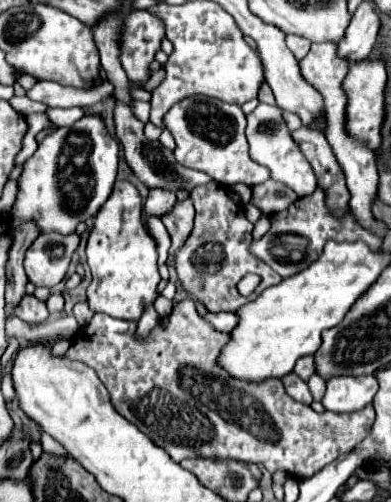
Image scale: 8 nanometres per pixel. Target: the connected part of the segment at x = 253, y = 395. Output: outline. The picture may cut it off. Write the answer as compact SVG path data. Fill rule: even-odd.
M184 299L174 305L174 311L164 317L156 329L144 339L134 339L136 323L112 319L110 315L96 313L92 321L76 333L72 347L66 351L68 359L90 365L100 381L108 387L110 399L118 413L146 433L158 447L162 447L176 463L188 457L212 457L212 459L238 459L246 463L260 463L270 473L284 471L298 479L308 479L336 457L350 453L360 445L374 423L374 407L366 405L356 413L316 413L312 407L294 401L286 395L280 379L266 379L262 383L232 381L232 377L216 365L216 357L228 333L214 331L198 313L192 299Z

